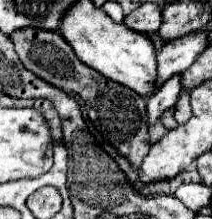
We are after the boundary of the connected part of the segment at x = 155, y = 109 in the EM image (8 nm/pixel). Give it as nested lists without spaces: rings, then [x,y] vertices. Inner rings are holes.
[[[173,75],[169,81],[165,81],[165,85],[149,97],[147,101],[147,113],[149,113],[149,125],[155,125],[159,121],[159,117],[177,103],[177,97],[181,93],[181,83],[179,83],[179,75]]]

